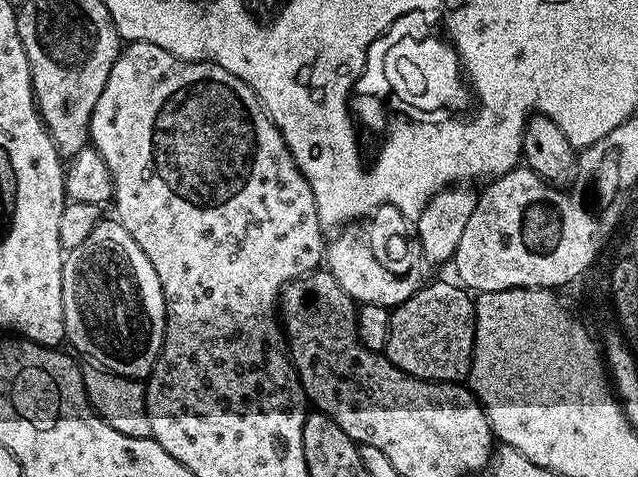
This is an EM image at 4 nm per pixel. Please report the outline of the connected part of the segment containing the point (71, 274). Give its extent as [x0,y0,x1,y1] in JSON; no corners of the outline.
[63,219,165,379]

